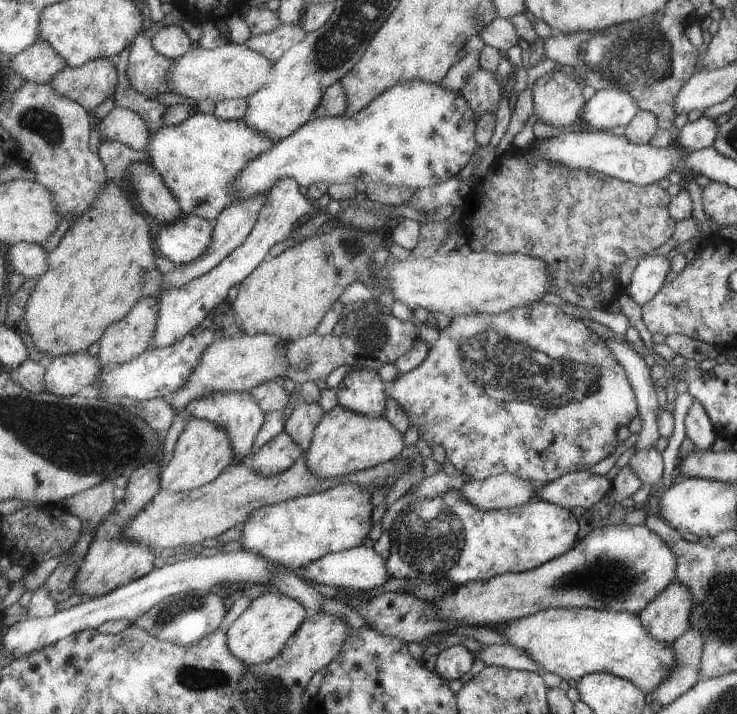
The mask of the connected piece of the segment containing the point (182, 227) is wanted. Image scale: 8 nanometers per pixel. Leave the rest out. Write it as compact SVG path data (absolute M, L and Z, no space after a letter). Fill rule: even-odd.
M183 215L157 232L157 250L175 265L187 264L203 256L212 239L213 223L193 215Z

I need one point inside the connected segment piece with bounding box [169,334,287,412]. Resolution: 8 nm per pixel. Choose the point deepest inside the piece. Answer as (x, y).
(233, 364)

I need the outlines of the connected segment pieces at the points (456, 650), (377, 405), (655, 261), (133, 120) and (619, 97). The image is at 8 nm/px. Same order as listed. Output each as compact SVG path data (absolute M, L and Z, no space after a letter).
M454 645L437 654L434 671L445 680L460 678L469 671L474 660L472 653L463 645Z
M351 367L339 382L336 395L340 407L369 418L379 418L384 412L387 386L375 370Z
M661 255L641 257L631 274L625 293L637 306L643 306L657 294L670 277L670 259Z
M113 107L108 112L99 124L98 132L102 141L119 141L137 150L145 150L150 135L139 114L121 107Z
M621 88L597 89L583 103L581 120L588 131L609 131L614 126L626 126L629 119L639 110L633 98Z

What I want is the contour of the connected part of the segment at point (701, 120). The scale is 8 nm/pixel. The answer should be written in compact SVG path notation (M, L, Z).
M701 116L695 121L688 121L681 129L676 130L673 142L689 152L710 147L717 136L717 127L713 119Z

